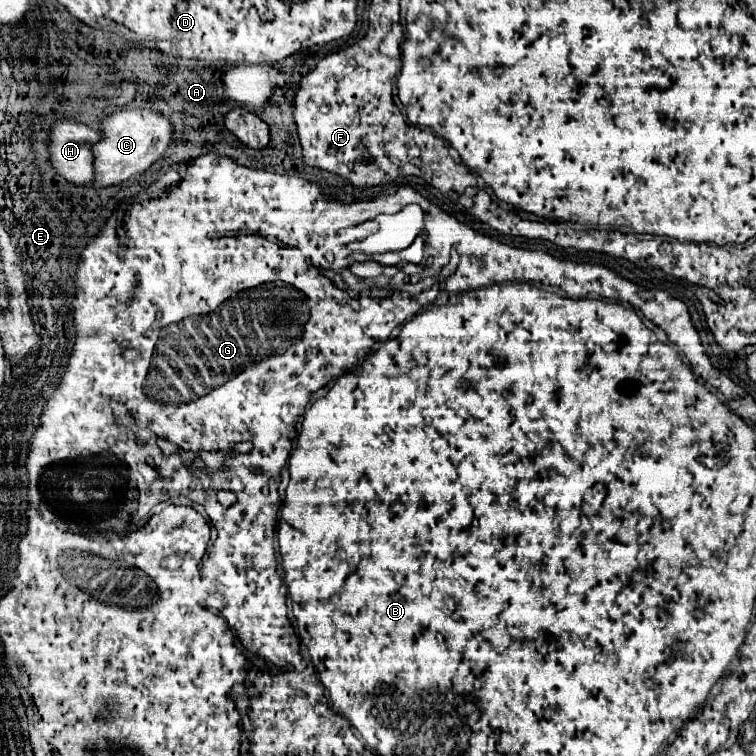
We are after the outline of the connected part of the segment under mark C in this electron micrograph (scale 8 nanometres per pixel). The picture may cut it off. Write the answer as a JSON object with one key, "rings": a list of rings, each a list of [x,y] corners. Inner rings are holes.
{"rings":[[[114,109],[100,121],[100,141],[92,147],[94,181],[92,187],[110,187],[136,173],[150,169],[150,165],[168,149],[172,141],[172,125],[168,117],[150,109]]]}

